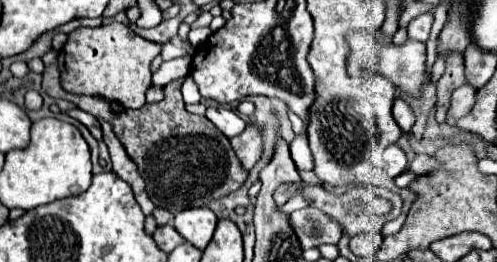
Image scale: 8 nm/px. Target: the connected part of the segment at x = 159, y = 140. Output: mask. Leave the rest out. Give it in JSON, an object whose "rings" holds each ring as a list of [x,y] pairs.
{"rings":[[[50,50],[42,56],[42,90],[48,92],[48,96],[52,98],[70,100],[96,118],[106,118],[106,122],[114,126],[114,134],[126,148],[128,156],[136,162],[142,178],[146,180],[146,192],[156,206],[176,214],[184,208],[208,206],[210,200],[230,194],[242,186],[242,182],[246,180],[246,170],[242,170],[242,162],[238,162],[230,140],[220,130],[216,130],[210,120],[194,116],[184,108],[184,100],[180,94],[184,78],[168,82],[162,88],[164,98],[160,102],[144,104],[138,110],[124,110],[124,114],[114,114],[110,110],[110,104],[106,104],[104,100],[66,92],[60,86],[56,56],[56,50]]]}

